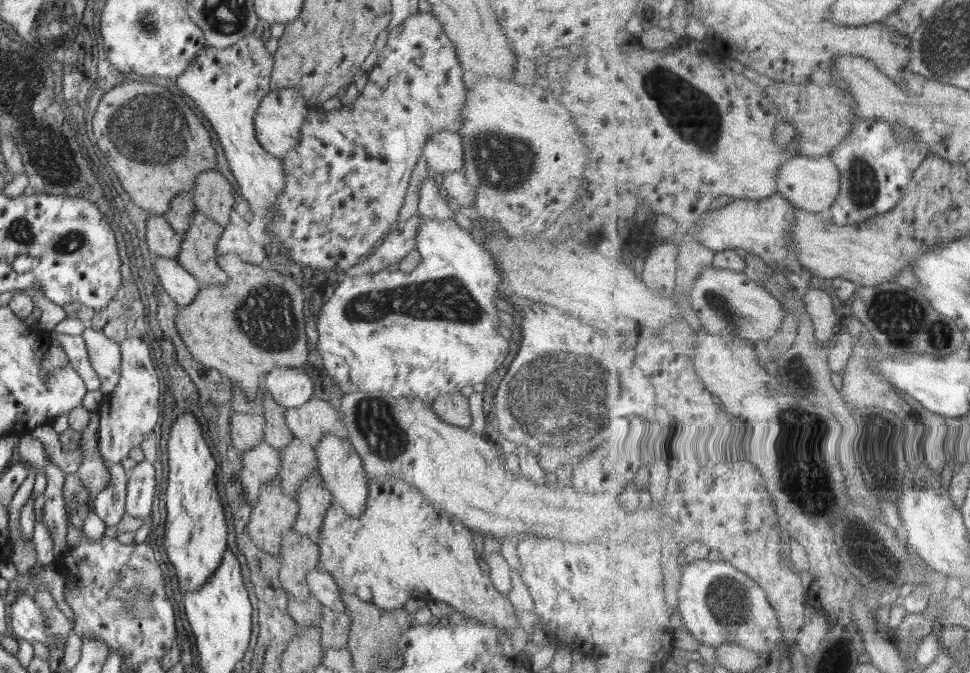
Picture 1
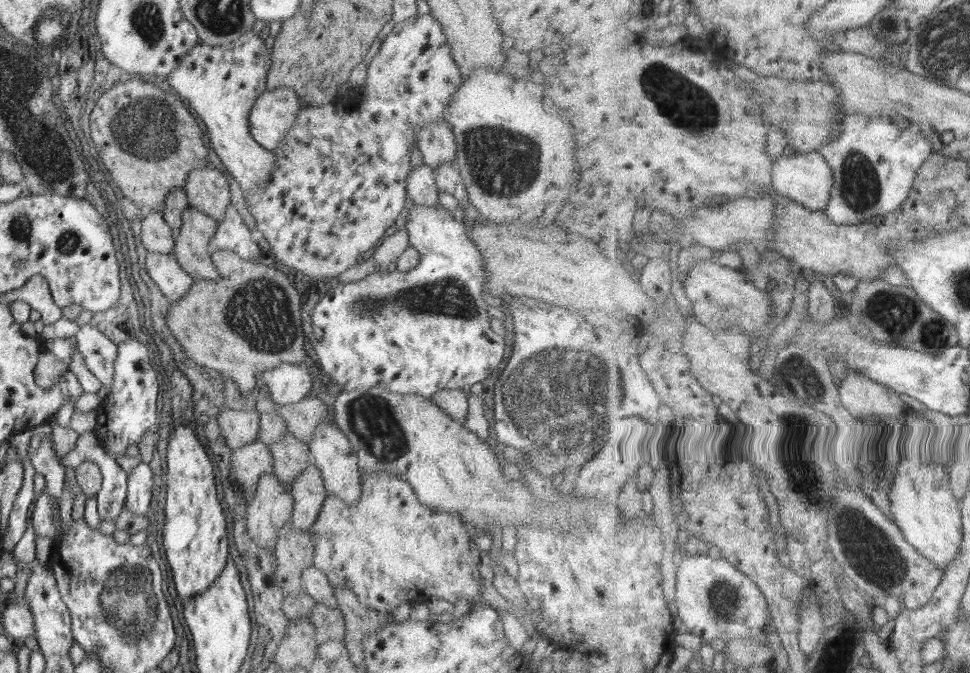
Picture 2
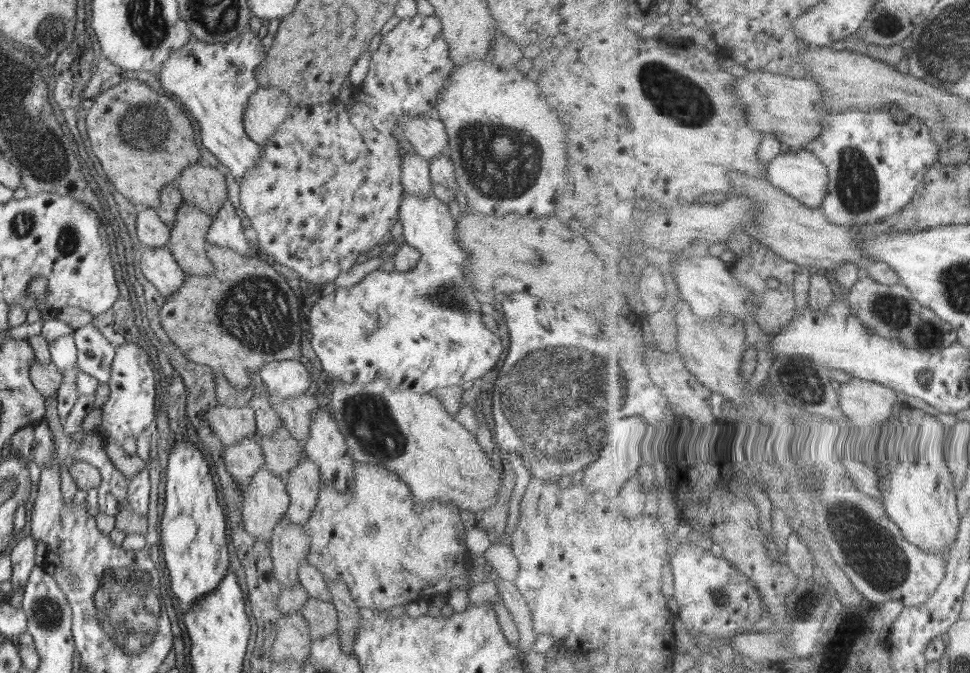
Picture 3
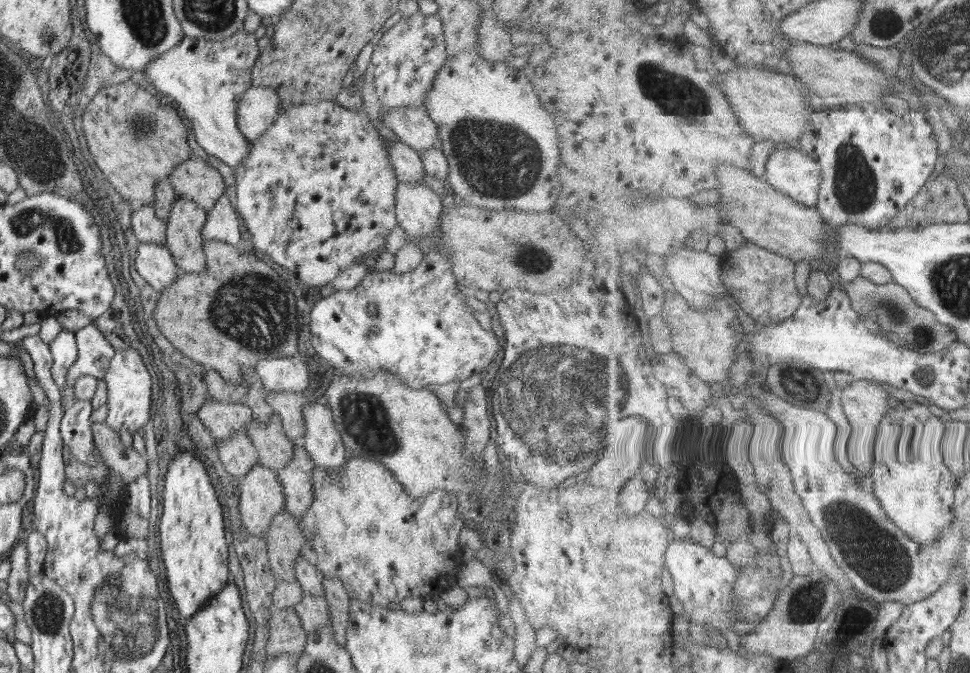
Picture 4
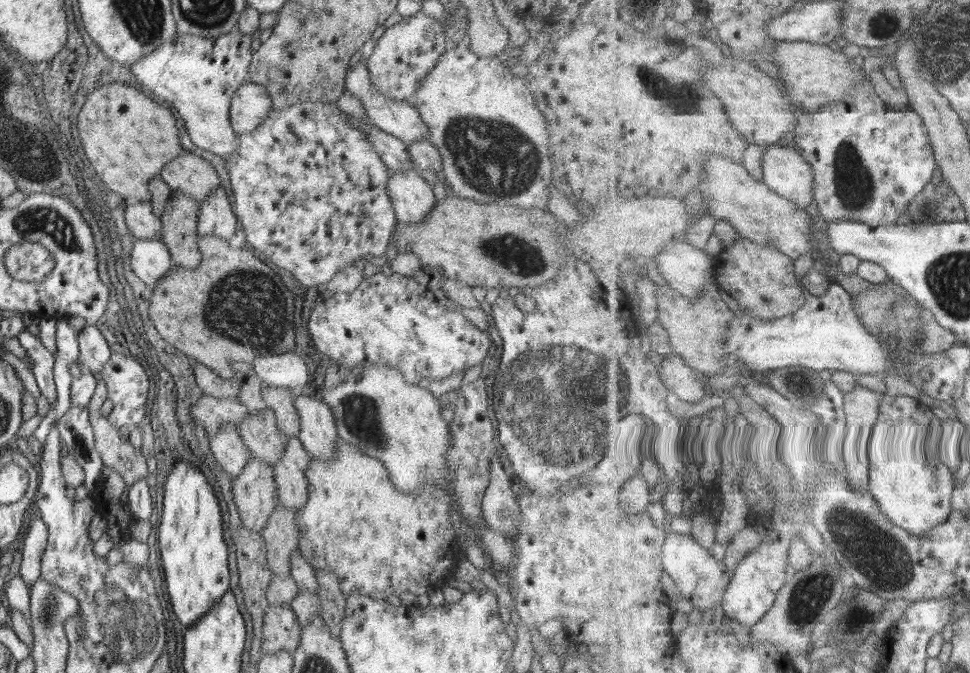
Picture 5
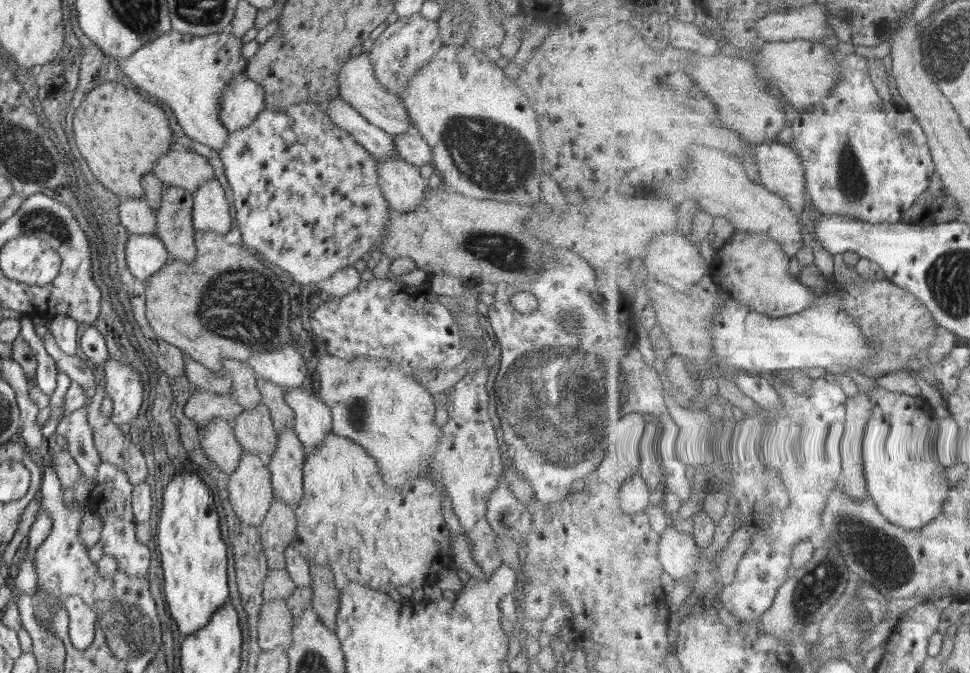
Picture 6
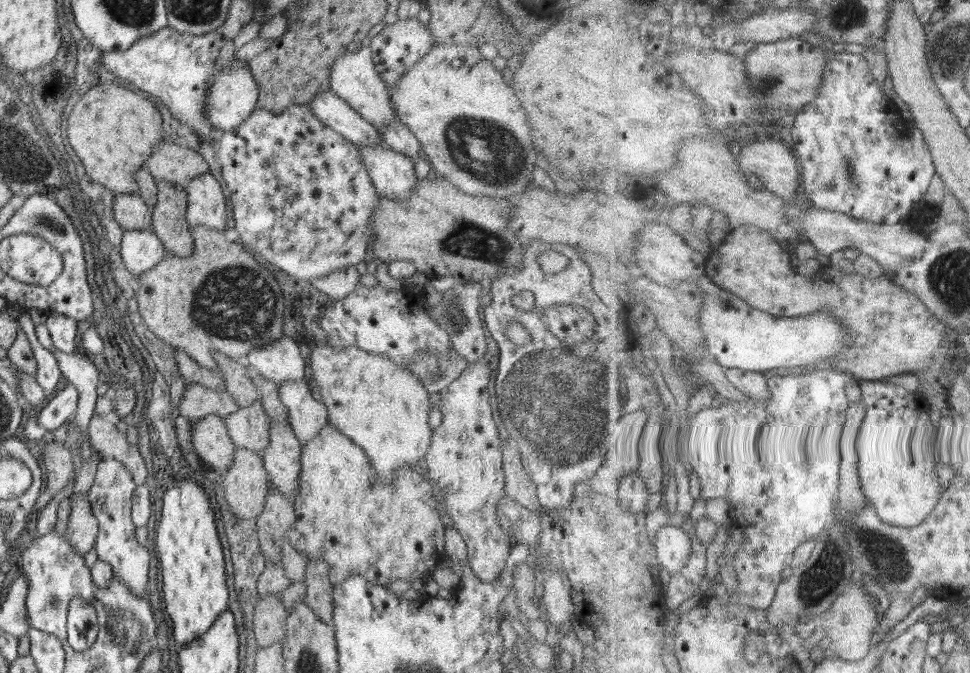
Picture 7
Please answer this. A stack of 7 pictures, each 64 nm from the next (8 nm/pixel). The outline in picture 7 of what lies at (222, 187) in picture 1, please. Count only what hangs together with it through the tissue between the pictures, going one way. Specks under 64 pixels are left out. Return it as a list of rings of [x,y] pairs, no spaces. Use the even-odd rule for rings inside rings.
[[[165,137],[163,141],[155,148],[155,151],[150,155],[146,161],[144,168],[150,171],[150,174],[156,180],[164,180],[170,183],[177,183],[180,186],[185,186],[195,176],[203,172],[209,172],[209,164],[204,157],[188,147],[180,146],[173,143],[172,140]]]

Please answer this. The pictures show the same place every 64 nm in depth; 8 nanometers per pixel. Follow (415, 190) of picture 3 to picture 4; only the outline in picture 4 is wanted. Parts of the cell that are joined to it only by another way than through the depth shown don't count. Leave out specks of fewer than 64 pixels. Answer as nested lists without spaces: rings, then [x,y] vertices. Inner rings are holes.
[[[385,138],[390,160],[396,169],[399,182],[424,181],[425,166],[419,151],[400,141],[391,141]]]

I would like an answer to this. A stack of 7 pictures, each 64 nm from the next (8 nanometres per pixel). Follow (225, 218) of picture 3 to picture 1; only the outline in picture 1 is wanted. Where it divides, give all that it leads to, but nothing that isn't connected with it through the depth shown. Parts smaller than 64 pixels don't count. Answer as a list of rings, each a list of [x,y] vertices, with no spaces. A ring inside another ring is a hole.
[[[232,211],[230,222],[224,226],[222,238],[216,245],[218,256],[234,253],[252,265],[265,265],[271,262],[263,241],[254,241],[248,234],[249,223],[241,215]]]

